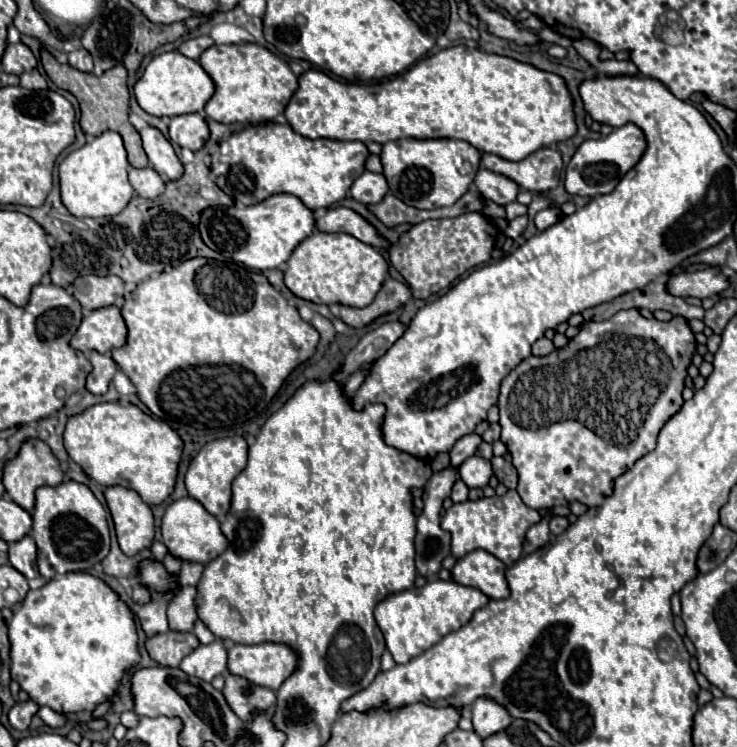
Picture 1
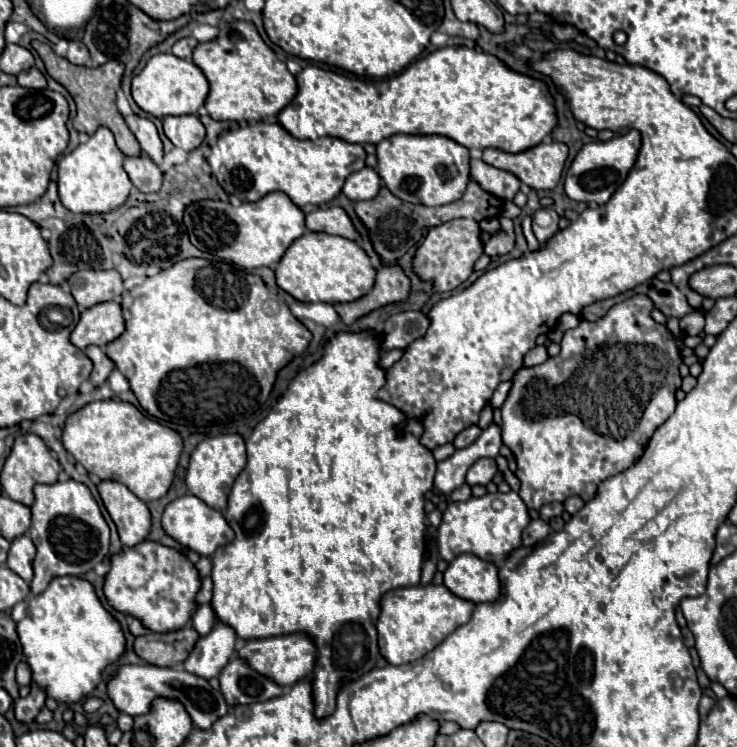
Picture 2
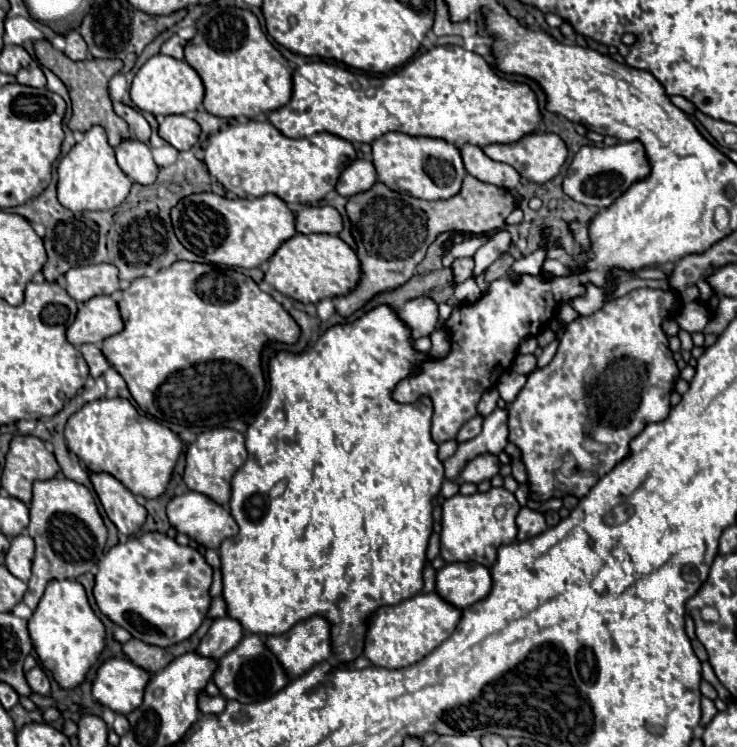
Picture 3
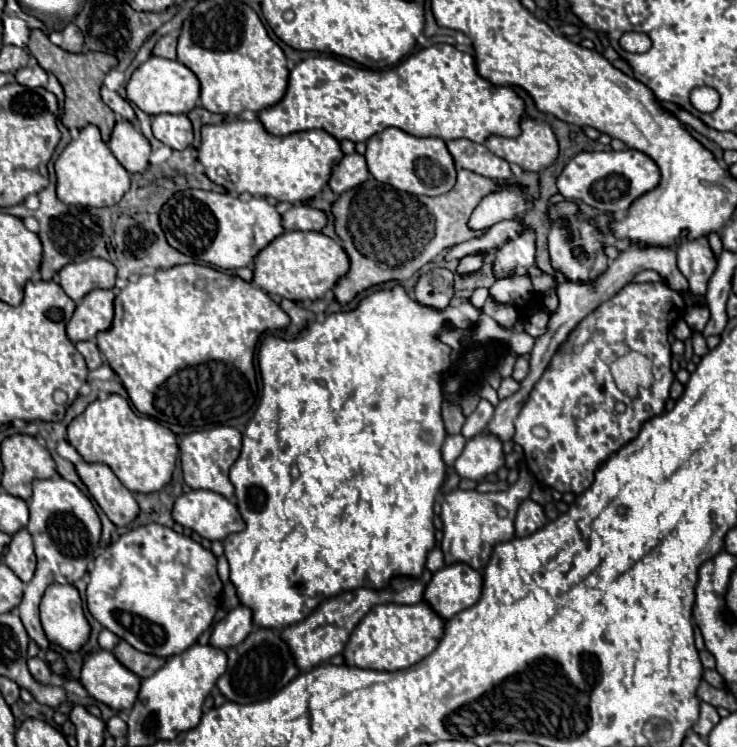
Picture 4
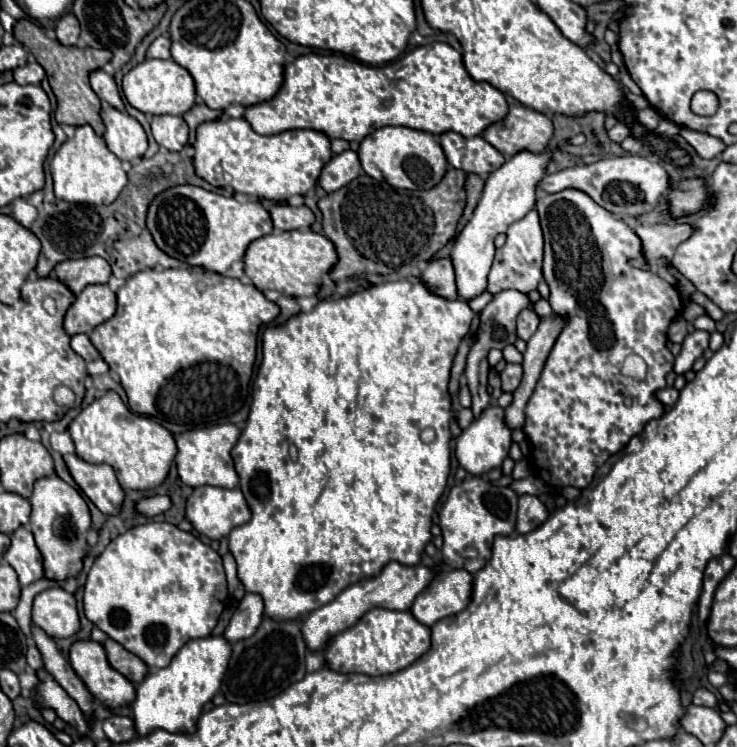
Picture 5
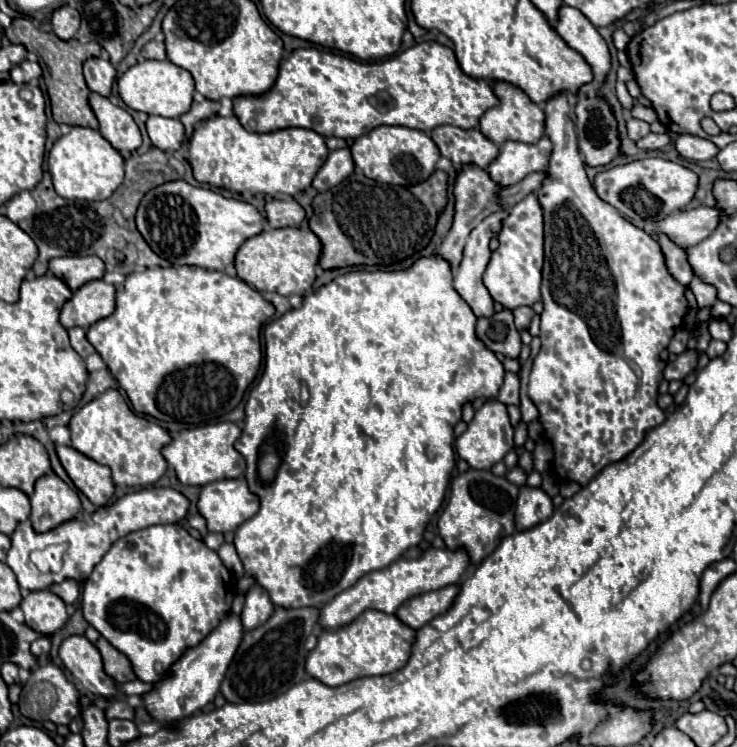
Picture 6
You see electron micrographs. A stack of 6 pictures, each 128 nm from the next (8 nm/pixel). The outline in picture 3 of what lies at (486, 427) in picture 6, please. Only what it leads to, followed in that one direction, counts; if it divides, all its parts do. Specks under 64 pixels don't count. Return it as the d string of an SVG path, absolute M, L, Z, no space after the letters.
M484 454L484 456L478 456L476 460L472 460L464 472L462 472L462 480L464 482L472 482L472 484L480 484L482 480L490 480L492 476L496 476L500 470L500 462L496 456L492 454Z

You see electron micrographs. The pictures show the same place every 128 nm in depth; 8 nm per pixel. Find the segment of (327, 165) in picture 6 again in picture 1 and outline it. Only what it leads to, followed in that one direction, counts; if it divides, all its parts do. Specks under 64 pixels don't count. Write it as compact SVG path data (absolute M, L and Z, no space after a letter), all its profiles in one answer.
M364 172L354 180L350 192L352 192L352 198L362 204L378 204L388 192L388 182L382 174Z

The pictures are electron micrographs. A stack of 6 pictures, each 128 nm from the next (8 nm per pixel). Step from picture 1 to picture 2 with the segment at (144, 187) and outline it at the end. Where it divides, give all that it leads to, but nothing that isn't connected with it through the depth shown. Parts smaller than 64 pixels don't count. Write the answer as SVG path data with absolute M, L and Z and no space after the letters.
M138 156L138 158L126 158L124 160L124 170L128 172L132 184L140 192L158 192L162 186L162 172L160 168L148 158L148 156Z

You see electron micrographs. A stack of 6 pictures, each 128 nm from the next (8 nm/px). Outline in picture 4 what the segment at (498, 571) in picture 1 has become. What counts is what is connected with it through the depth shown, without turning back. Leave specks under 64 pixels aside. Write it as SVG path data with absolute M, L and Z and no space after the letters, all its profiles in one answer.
M452 564L434 572L424 600L446 620L476 604L482 592L482 574L468 564Z

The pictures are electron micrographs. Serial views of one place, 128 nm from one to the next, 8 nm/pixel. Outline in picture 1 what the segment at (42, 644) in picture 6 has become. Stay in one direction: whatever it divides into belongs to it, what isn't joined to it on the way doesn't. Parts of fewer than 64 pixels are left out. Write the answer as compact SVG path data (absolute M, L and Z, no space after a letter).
M28 700L28 702L16 702L10 712L8 712L8 720L10 720L10 726L16 728L16 730L26 730L30 726L30 720L28 720L28 708L36 708L38 710L38 704L34 700Z

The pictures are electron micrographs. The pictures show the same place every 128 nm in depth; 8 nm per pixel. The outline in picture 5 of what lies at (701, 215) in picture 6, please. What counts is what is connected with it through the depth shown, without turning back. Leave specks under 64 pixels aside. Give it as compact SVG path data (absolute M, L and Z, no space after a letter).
M672 222L672 224L650 224L650 226L638 226L636 236L640 236L642 242L642 250L644 252L644 260L658 260L658 258L666 258L672 260L674 250L678 248L680 242L684 242L692 228L688 224L680 224L680 222Z

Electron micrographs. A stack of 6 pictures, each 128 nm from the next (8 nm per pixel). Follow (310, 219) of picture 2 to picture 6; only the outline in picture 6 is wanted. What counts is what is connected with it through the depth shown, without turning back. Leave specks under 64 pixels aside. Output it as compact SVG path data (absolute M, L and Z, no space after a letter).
M272 198L266 202L266 218L270 228L298 228L306 218L306 212L294 198Z

